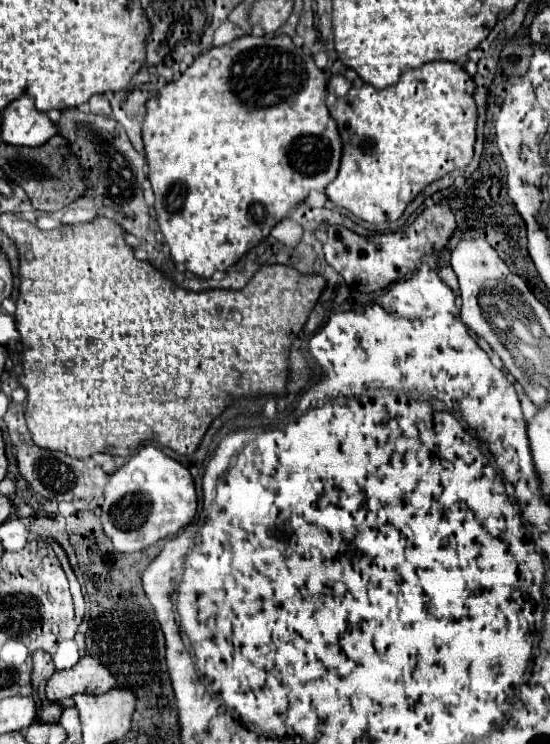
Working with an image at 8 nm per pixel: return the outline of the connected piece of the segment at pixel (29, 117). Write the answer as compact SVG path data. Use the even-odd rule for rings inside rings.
M21 96L13 100L3 112L1 136L13 146L41 146L57 134L55 122L35 108L31 96Z

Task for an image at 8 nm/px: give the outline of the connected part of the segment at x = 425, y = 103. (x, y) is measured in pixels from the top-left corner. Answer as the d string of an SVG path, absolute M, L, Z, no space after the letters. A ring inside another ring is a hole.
M435 60L421 68L407 70L397 84L375 90L365 84L331 108L331 116L339 126L343 140L343 156L337 178L327 186L327 196L333 204L347 208L357 218L369 224L397 220L411 204L411 200L431 182L443 178L455 168L465 168L473 158L477 106L473 100L475 82L463 66L447 60Z

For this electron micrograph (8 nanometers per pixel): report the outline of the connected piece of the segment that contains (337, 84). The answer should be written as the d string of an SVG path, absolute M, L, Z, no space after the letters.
M341 74L339 76L331 76L331 80L327 84L327 90L331 94L335 94L335 96L345 96L349 92L349 88L351 88L351 82Z

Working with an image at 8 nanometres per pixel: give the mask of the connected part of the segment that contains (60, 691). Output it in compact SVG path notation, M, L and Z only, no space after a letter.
M83 656L71 670L55 672L47 682L47 698L59 702L73 694L105 694L115 688L111 672L93 656Z

